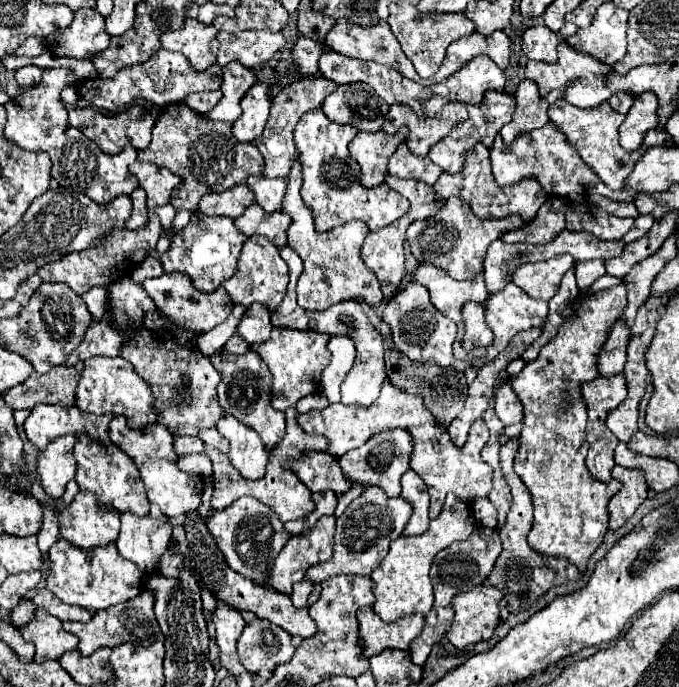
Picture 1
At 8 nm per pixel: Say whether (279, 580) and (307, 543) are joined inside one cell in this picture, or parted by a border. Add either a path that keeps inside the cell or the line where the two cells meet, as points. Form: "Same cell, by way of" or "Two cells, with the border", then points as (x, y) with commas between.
Same cell, by way of (286, 561)

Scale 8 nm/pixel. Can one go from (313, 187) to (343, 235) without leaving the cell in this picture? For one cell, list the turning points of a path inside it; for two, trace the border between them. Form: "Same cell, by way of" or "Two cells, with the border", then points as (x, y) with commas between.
Two cells, with the border (318, 231), (327, 232), (332, 230), (332, 228), (337, 228), (338, 226), (343, 226), (345, 223), (349, 223), (350, 220), (357, 220)

